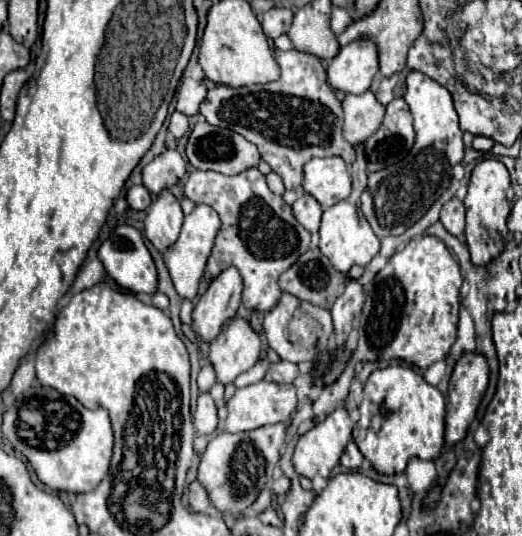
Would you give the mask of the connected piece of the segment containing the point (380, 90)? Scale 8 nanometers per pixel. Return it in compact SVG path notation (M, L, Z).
M395 73L391 77L383 77L379 87L375 89L375 97L381 105L387 105L395 97L403 97L403 95L405 95L405 73L401 73L401 75Z

